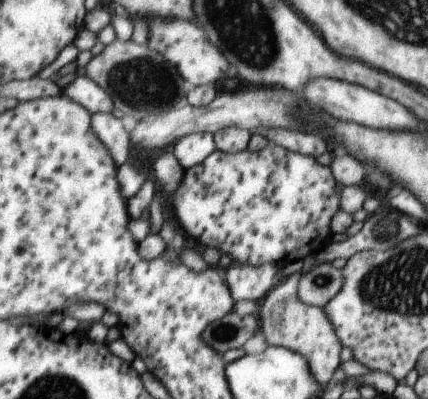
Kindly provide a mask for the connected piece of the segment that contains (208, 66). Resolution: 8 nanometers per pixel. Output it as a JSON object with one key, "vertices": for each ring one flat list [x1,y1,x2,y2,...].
{"vertices":[[153,16,154,37,148,46,165,56,168,62,177,68,185,81,197,86,216,85,221,78,227,78,229,74,229,60,225,56,219,56,219,50,209,42,205,44,205,30,199,28,195,22,187,20,171,20,171,18,155,18]]}

